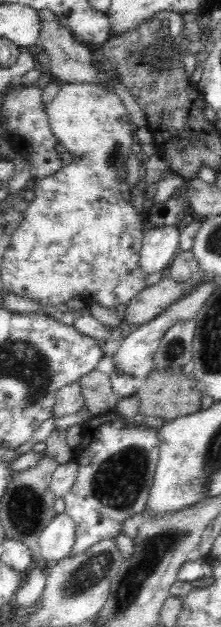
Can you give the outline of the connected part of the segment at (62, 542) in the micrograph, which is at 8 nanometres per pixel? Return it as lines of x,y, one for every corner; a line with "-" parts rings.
60,507
59,512
39,535
41,558
60,561
68,557
75,542
75,523

